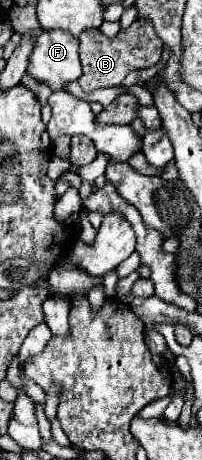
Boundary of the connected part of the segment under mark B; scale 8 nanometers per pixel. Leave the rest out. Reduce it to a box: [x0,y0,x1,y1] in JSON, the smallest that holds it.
[78,18,162,92]

